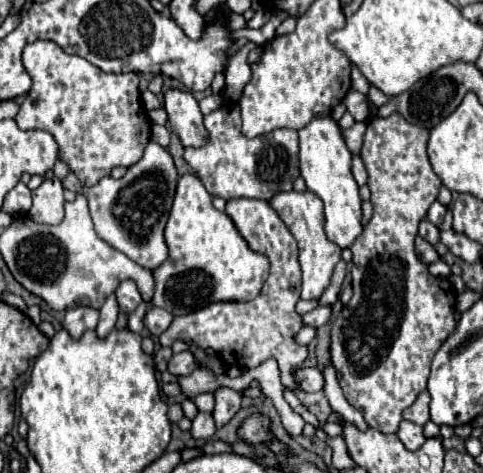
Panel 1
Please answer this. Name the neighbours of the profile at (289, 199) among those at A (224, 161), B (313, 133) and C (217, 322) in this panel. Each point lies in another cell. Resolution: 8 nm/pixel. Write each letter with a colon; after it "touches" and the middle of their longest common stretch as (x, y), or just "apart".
A: touches (278, 192)
B: touches (324, 219)
C: touches (295, 240)

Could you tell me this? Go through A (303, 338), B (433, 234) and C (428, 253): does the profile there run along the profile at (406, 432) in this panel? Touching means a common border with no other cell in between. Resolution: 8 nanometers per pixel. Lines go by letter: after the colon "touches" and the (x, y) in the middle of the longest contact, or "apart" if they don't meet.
A: apart
B: apart
C: apart

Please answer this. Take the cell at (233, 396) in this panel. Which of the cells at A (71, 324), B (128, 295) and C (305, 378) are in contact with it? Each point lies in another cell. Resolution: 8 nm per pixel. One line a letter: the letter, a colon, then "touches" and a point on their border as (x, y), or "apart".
A: apart
B: apart
C: apart

